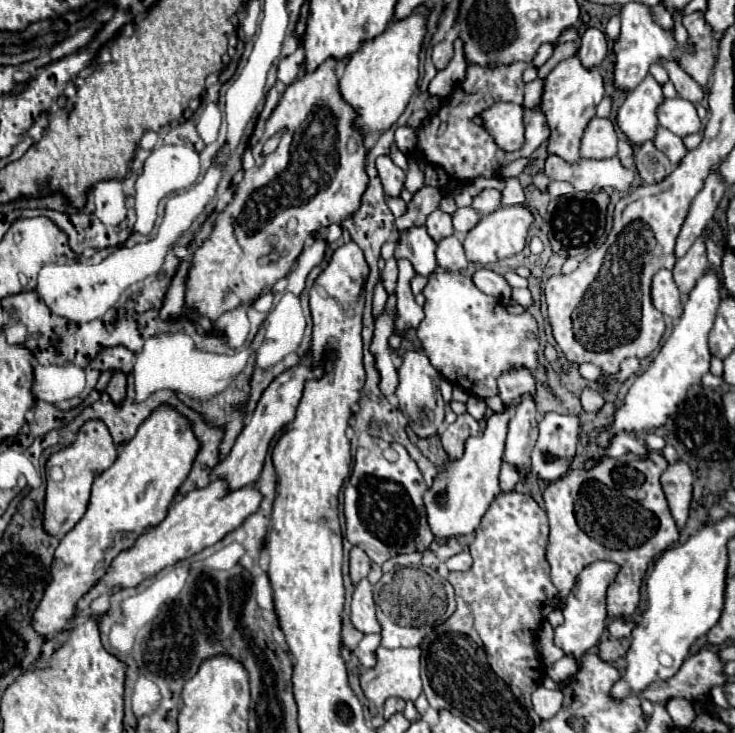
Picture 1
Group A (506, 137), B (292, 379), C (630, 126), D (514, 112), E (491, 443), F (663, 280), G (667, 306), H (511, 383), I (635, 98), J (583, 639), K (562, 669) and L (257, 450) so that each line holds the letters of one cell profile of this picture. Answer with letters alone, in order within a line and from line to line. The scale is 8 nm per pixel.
A D
B L
C I
E
F G
H
J
K

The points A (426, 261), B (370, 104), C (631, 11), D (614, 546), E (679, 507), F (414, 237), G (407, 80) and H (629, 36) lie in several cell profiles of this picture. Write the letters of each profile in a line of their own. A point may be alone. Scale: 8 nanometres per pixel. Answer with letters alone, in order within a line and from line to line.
A F
B G
C H
D
E

